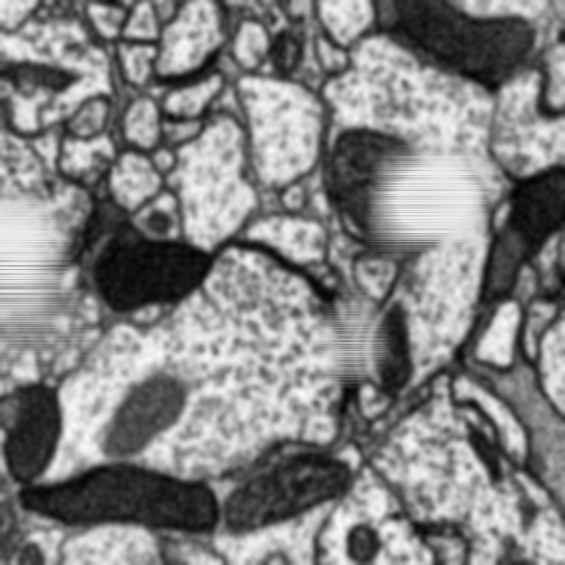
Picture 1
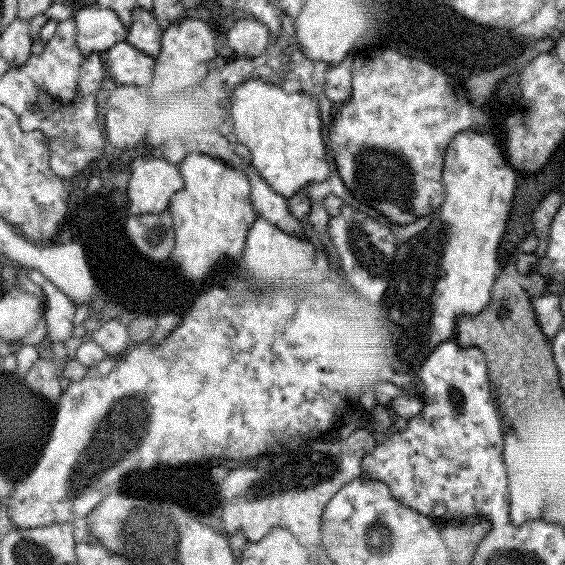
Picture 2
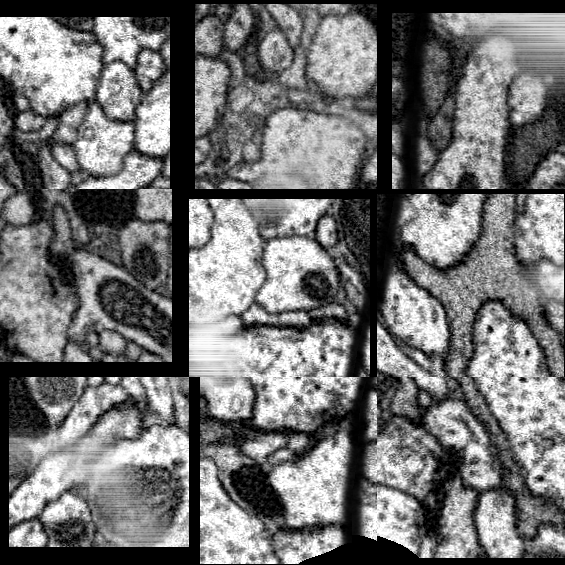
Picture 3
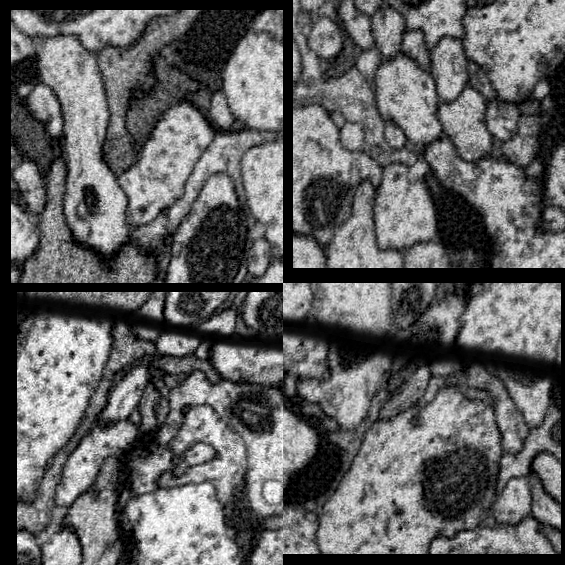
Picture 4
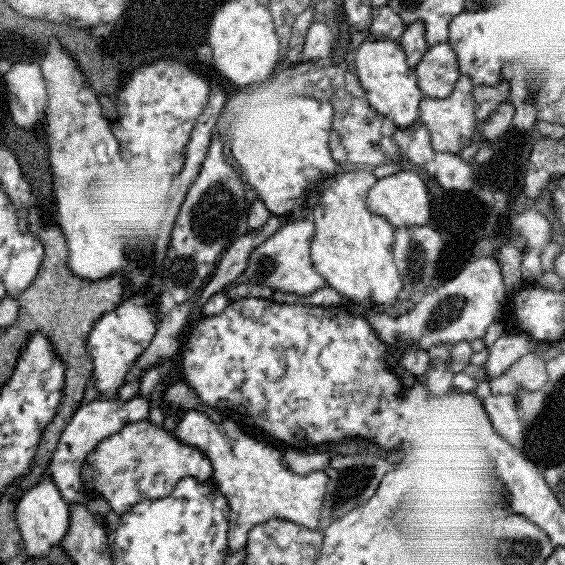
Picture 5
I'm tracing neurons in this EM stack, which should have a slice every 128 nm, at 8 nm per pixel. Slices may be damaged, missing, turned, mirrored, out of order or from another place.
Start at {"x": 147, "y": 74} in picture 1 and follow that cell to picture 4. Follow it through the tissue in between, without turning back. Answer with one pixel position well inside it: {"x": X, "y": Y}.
{"x": 449, "y": 67}

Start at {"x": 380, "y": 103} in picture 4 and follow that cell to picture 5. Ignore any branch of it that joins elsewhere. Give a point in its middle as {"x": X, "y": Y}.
{"x": 390, "y": 87}

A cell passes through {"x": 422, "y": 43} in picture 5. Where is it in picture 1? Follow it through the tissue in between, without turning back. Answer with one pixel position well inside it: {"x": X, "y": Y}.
{"x": 143, "y": 26}

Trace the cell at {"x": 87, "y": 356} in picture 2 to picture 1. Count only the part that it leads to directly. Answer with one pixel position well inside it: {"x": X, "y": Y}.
{"x": 69, "y": 361}

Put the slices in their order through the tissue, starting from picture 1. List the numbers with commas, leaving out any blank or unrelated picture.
1, 2, 5, 3, 4

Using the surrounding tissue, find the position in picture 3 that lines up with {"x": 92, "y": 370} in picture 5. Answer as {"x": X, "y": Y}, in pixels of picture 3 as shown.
{"x": 455, "y": 373}

